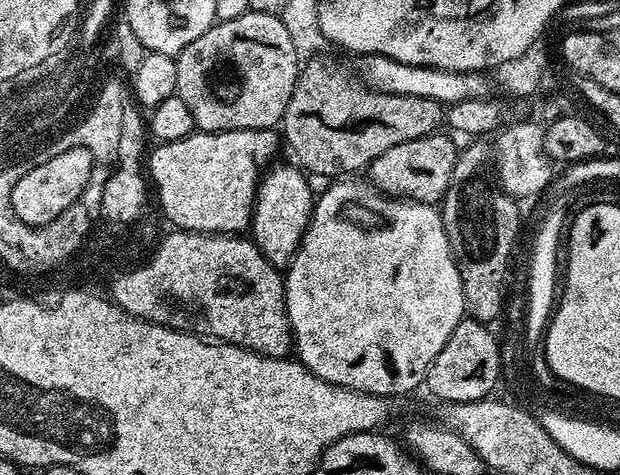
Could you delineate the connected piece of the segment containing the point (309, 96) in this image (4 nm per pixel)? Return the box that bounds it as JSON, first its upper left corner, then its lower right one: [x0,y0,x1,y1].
[281,53,443,179]

